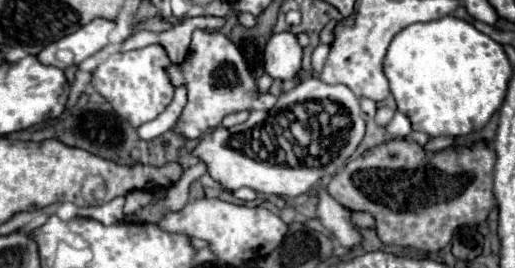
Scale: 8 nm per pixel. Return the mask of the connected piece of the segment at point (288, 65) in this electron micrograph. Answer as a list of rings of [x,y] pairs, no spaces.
[[[291,31],[273,33],[265,45],[265,71],[273,79],[293,79],[301,69],[303,49]]]

